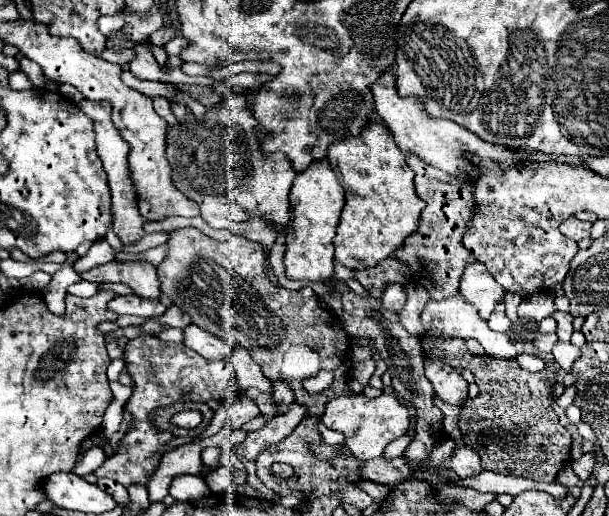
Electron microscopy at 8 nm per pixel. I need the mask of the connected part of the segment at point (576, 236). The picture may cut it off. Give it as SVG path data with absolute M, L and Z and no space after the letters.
M567 218L561 226L559 226L561 234L579 242L581 238L587 238L589 236L589 230L591 230L591 222L581 222L577 218Z

